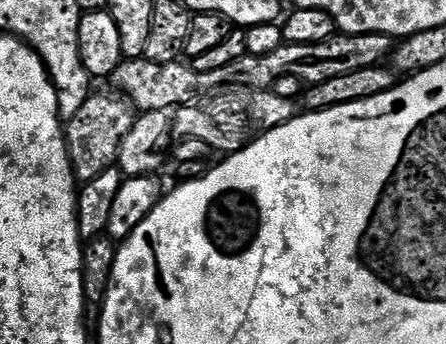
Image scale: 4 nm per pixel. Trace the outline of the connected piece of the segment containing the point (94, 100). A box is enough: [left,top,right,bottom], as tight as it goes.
[64,92,138,182]

